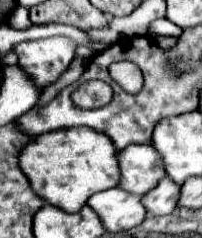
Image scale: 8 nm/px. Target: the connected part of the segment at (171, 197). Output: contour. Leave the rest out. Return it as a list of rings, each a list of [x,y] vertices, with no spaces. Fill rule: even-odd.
[[[168,177],[160,179],[154,189],[142,195],[142,205],[150,215],[168,215],[176,207],[180,187],[176,187]]]

